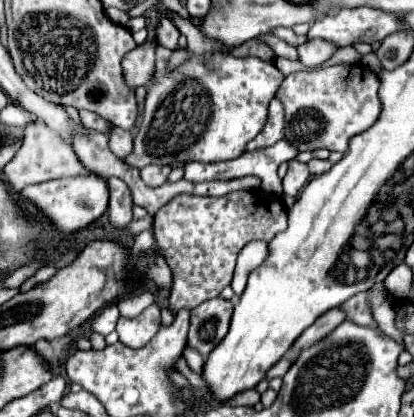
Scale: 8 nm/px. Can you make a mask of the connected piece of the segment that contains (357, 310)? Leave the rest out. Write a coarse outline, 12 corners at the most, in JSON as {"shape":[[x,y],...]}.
{"shape":[[364,293],[344,303],[348,319],[358,325],[378,327],[364,303]]}

